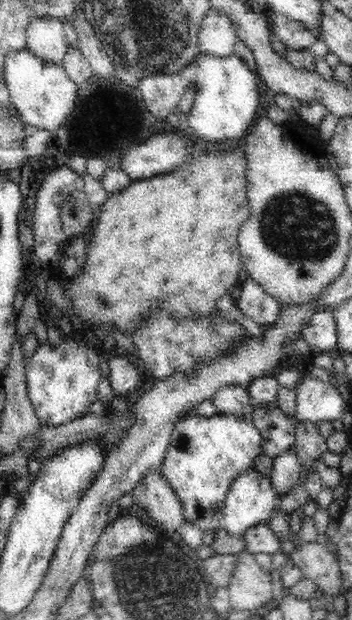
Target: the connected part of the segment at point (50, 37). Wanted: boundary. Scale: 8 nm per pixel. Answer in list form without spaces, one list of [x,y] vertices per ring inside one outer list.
[[[52,17],[31,19],[27,30],[26,49],[32,51],[40,60],[62,65],[69,46],[61,21]]]

